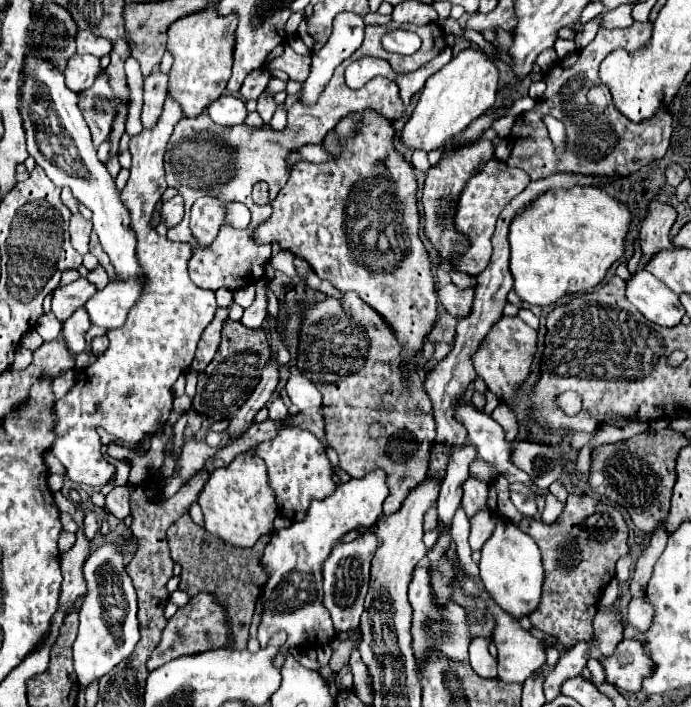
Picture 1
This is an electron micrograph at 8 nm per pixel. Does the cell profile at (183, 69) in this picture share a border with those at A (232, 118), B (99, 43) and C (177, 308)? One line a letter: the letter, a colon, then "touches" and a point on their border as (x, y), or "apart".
A: touches (214, 100)
B: apart
C: touches (177, 102)

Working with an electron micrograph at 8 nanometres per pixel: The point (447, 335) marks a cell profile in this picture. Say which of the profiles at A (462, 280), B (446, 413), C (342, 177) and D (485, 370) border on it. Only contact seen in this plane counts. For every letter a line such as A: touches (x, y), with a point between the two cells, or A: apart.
A: apart
B: touches (455, 331)
C: touches (432, 327)
D: apart

